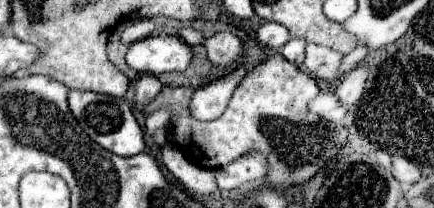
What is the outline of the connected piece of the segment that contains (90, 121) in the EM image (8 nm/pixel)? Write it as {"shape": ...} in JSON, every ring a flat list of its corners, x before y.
{"shape":[[70,89,68,105,72,109,72,115,76,115,76,121,84,129,84,133,88,133,88,137,92,137,92,141,96,141,100,147,120,157,132,157,144,151,146,145,144,145,142,129,136,123,136,117,132,115,132,109,124,99,114,99,114,97,92,93,92,91]]}

